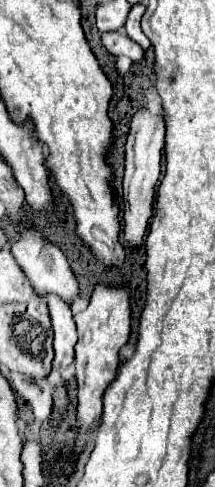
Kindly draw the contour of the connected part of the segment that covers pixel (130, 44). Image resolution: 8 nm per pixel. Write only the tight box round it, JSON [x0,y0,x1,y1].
[101,32,143,62]

